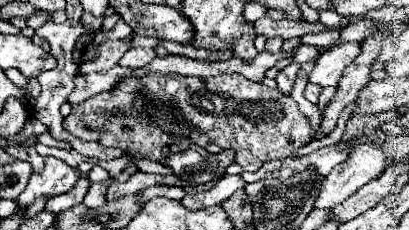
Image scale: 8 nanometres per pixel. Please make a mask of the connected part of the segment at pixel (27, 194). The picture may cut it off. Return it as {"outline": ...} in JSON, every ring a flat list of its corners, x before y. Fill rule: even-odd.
{"outline":[[45,157,43,173,31,175,29,185,19,195,17,203,21,207,29,207,39,197,51,199,51,197,57,197,61,193,67,193,69,189,75,187,75,183,77,183,77,171,73,167,69,167,67,163,63,163,57,157]]}

